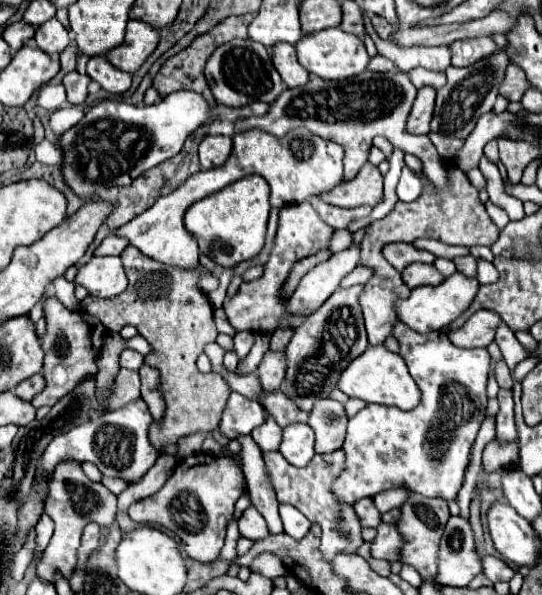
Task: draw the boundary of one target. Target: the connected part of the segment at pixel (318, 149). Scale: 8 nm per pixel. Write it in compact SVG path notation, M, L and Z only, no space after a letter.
M259 129L233 135L231 157L221 167L191 175L171 195L159 197L153 207L143 211L143 215L137 215L135 219L131 219L131 223L119 227L115 235L125 237L131 245L139 247L145 255L161 263L177 267L195 267L195 263L199 261L199 247L195 247L195 239L191 239L191 233L183 223L187 207L191 207L191 203L197 203L197 199L205 199L207 195L213 195L223 187L253 173L265 177L271 187L271 207L281 209L285 205L301 203L309 197L331 191L335 185L339 185L343 181L343 147L333 141L315 137L307 129L295 129L283 139L277 139L275 135L269 135Z

